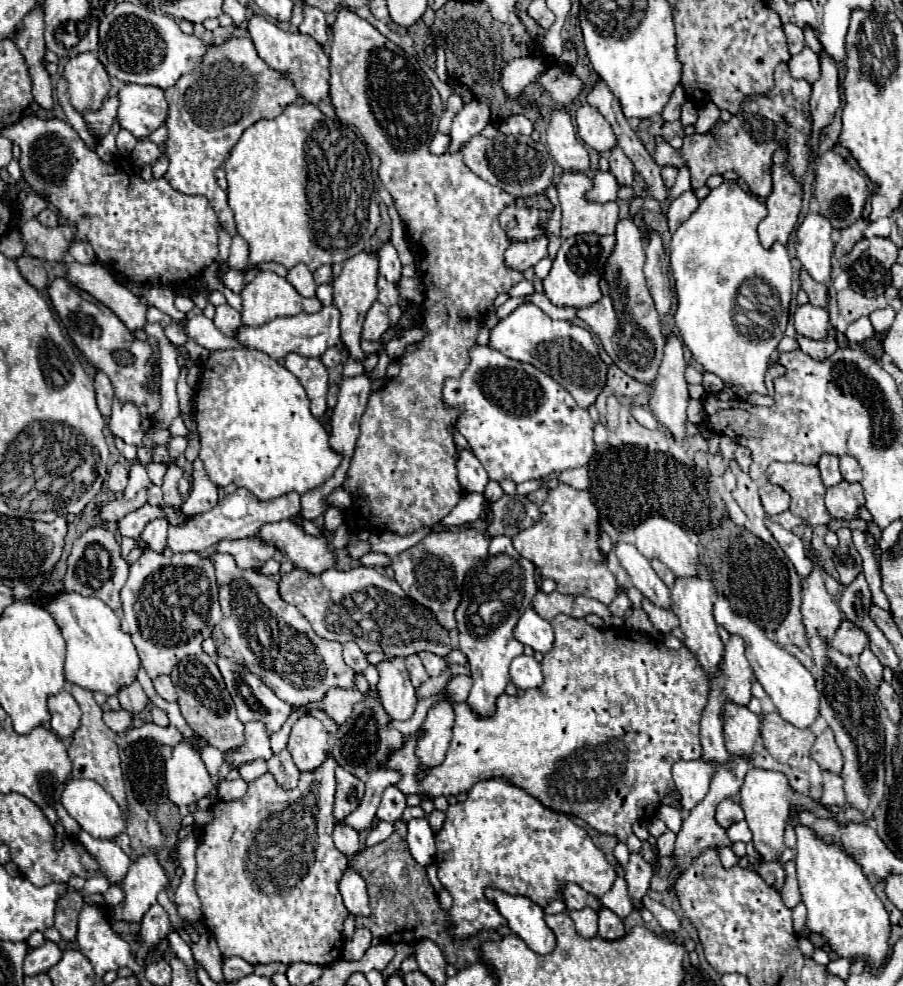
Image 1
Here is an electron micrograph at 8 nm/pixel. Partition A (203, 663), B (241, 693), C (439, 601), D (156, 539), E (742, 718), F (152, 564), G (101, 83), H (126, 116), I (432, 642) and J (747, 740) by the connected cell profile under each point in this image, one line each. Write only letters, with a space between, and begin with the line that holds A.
A
B
C
D
E J
F
G
H
I

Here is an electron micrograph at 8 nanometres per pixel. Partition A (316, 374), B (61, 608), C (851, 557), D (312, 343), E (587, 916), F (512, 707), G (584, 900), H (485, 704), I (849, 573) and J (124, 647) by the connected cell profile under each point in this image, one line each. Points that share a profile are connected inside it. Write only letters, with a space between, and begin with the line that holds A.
A
B J
C I
D
E
F
G
H

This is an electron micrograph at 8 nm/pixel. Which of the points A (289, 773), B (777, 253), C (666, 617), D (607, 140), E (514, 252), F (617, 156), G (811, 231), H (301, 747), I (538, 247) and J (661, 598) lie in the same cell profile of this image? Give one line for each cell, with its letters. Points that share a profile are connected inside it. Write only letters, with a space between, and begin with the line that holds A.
A
B
C
D
E I
F
G
H
J

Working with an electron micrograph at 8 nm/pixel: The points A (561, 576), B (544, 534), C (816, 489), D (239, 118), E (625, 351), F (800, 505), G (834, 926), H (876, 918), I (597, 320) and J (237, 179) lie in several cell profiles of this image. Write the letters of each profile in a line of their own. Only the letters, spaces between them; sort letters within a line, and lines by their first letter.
A B
C F
D
E I
G H
J

